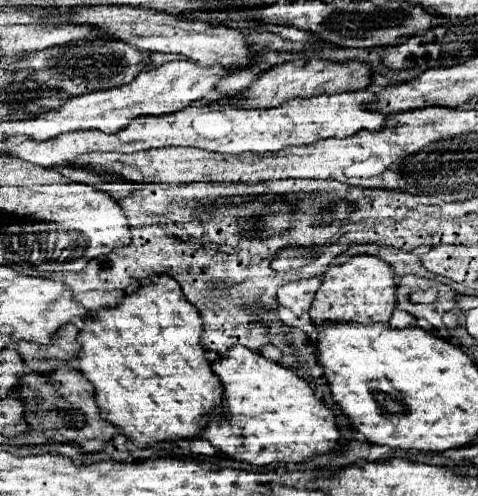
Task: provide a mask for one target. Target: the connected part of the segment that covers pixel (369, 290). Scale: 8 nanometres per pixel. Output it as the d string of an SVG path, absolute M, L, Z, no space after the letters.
M356 255L344 265L334 265L326 271L324 283L320 285L314 303L310 307L310 319L314 325L324 323L388 323L396 303L394 273L388 263L370 255Z

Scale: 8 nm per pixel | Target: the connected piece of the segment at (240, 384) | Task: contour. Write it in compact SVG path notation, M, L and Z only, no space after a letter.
M236 345L226 355L222 355L220 361L212 363L212 371L220 377L224 385L226 417L212 419L212 423L202 431L200 437L208 439L222 455L266 467L270 463L304 463L314 455L326 455L336 449L342 435L338 431L334 411L330 411L320 399L316 399L310 383L296 375L292 369L286 369L264 359L256 351Z

